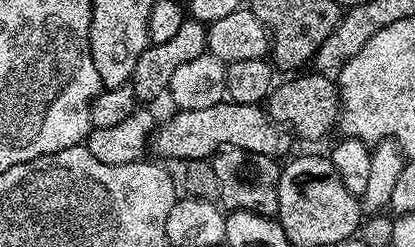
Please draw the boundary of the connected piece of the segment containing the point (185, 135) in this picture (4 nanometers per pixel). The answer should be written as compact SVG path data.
M221 103L214 107L185 109L173 112L173 117L154 133L154 147L164 157L175 159L208 159L222 149L245 149L255 153L260 149L260 105Z

